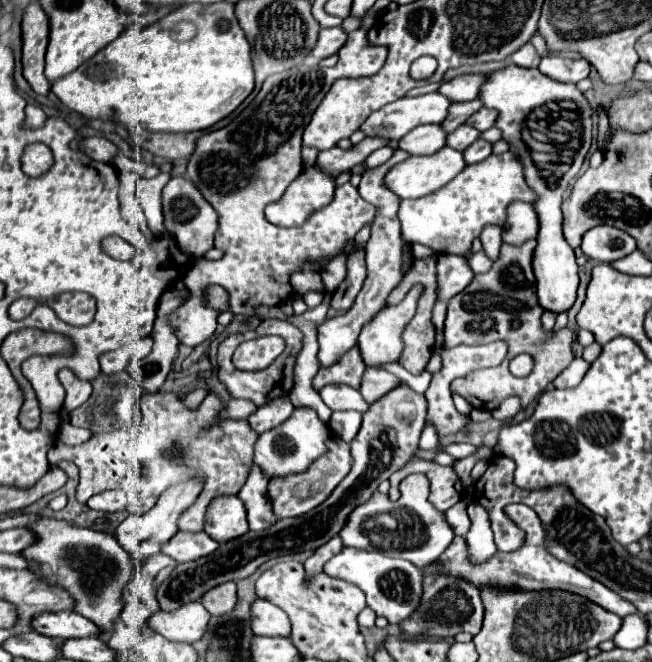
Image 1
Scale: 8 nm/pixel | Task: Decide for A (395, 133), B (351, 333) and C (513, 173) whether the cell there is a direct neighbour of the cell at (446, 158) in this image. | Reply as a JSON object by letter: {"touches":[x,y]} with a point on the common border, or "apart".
{"A":"apart","B":{"touches":[385,175]},"C":{"touches":[437,189]}}

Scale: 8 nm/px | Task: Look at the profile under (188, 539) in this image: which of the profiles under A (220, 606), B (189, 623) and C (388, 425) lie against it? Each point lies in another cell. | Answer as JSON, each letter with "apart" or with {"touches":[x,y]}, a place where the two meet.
{"A":"apart","B":"apart","C":{"touches":[199,557]}}

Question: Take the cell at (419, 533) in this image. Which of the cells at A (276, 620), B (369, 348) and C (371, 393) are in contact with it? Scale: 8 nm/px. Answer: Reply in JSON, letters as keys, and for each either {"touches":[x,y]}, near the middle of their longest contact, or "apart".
{"A":"apart","B":"apart","C":"apart"}

